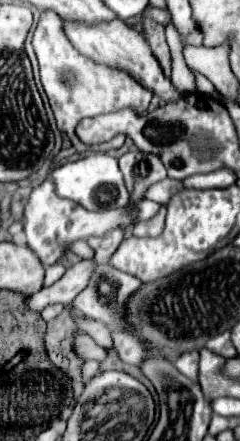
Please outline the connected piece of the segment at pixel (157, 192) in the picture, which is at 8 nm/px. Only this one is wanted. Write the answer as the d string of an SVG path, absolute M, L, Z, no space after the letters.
M164 178L162 182L152 184L152 186L146 190L144 198L154 200L154 202L158 202L158 204L166 204L168 198L170 198L176 190L180 190L180 188L182 188L182 182L176 182L176 180L172 180L172 178Z

